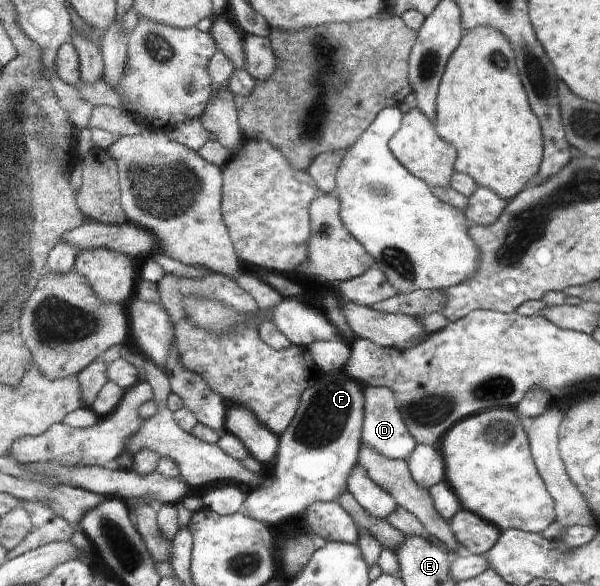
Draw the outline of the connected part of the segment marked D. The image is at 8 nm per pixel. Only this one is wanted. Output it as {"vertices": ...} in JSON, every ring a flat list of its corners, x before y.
{"vertices":[[364,386,365,394,365,419,364,432,361,437,362,445,369,446,380,455,393,460,406,460,408,456,416,451,417,438,409,432,401,416,400,408,397,405,396,394,386,386,374,387]]}

